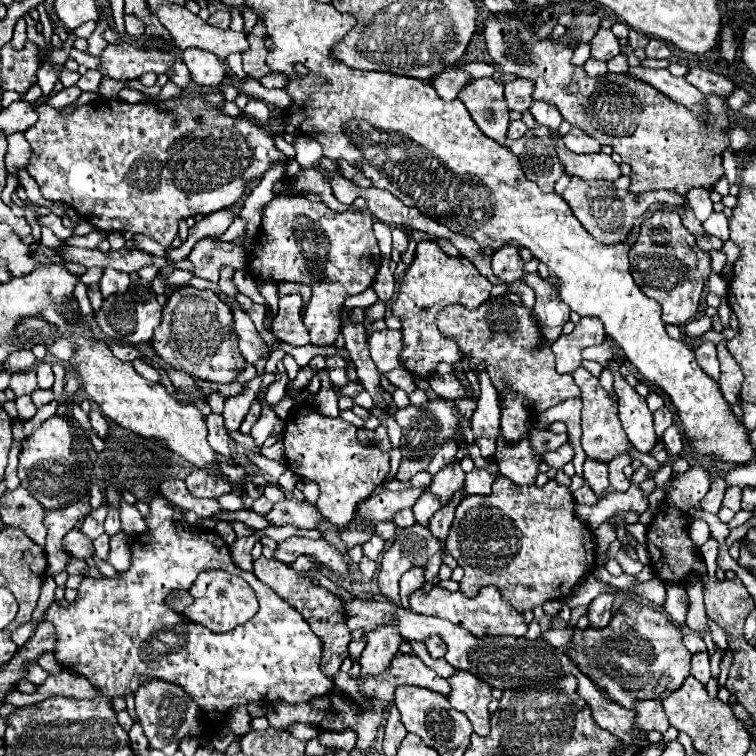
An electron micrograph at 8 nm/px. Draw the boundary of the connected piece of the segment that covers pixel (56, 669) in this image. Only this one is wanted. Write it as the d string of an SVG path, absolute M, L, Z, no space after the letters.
M45 652L37 662L39 662L39 666L41 666L43 670L47 670L49 674L61 674L61 672L63 672L63 666L55 662L55 656L53 656L51 652Z

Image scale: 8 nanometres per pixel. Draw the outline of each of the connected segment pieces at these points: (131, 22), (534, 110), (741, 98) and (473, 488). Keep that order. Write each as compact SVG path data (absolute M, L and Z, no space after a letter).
M125 16L125 30L131 36L141 36L145 32L145 24L137 16Z
M535 100L533 102L533 106L529 108L531 110L531 114L533 114L533 118L539 122L539 124L545 124L545 126L549 126L553 132L559 128L559 124L563 122L563 116L561 116L561 112L553 106L553 104L549 104L549 102L541 102L541 100Z
M735 88L731 94L727 94L727 100L729 100L729 108L731 108L731 110L737 110L737 108L741 108L745 102L751 100L751 94L745 92L743 88Z
M475 468L465 476L465 488L469 494L491 494L491 484L495 482L495 474L491 474L487 468Z

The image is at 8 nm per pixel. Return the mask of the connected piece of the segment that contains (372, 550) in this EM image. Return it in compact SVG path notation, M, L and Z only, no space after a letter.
M373 534L371 540L363 544L363 554L365 554L367 558L371 558L371 560L379 560L383 548L385 548L385 540L383 540L379 534Z

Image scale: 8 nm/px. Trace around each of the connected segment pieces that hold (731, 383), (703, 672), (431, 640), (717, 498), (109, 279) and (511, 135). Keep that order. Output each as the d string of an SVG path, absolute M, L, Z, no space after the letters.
M725 342L717 344L717 356L721 362L721 378L719 378L721 392L729 404L739 404L739 388L743 382L743 374L739 370L739 366L733 362Z
M707 652L693 654L693 658L691 658L691 674L701 684L707 684L707 680L711 678L711 672L709 672L709 654Z
M429 636L427 638L427 642L425 642L425 646L427 646L427 650L429 650L429 654L433 656L433 658L443 658L445 656L445 644L443 644L443 640L439 640L437 636Z
M723 476L713 478L709 492L707 492L705 498L701 500L701 510L711 512L711 514L717 514L717 510L719 510L719 506L721 506L721 500L723 500L723 494L725 494L725 488L727 488L727 484L725 484Z
M105 268L103 270L103 278L99 280L99 292L103 296L103 300L107 300L113 294L123 294L129 286L129 274L125 272L117 272L113 268Z
M511 120L511 124L509 124L509 132L507 132L507 140L513 142L513 140L521 138L525 132L527 132L527 126L525 126L521 120Z

